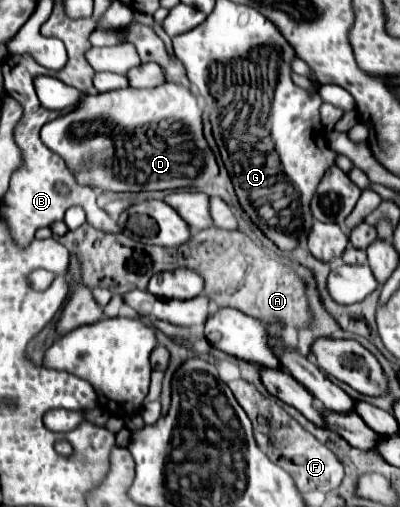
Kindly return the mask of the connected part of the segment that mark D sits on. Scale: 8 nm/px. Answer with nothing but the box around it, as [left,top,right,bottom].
[41,83,219,191]

